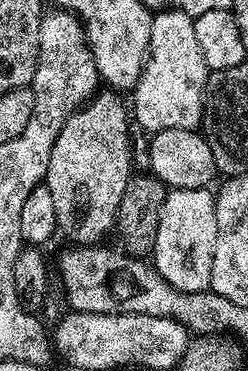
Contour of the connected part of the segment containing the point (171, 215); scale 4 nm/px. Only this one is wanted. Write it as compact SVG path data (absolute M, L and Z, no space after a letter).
M210 188L167 189L156 228L152 265L161 278L180 292L210 290L212 252L216 248L215 197Z

